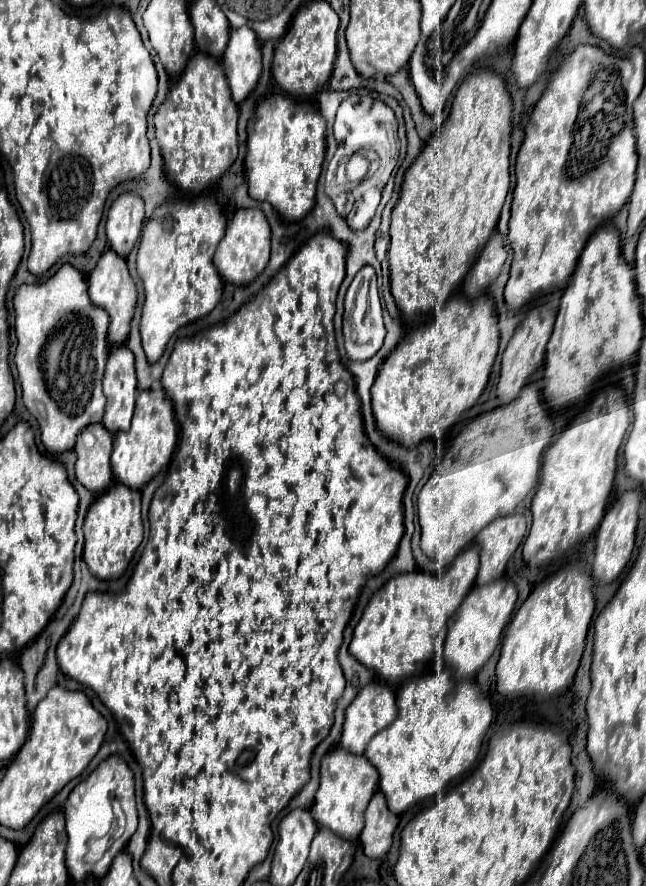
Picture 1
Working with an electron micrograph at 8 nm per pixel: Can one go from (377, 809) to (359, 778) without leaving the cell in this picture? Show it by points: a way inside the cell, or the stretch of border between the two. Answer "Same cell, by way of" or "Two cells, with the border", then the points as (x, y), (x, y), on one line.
Two cells, with the border (358, 842), (364, 828), (365, 810), (373, 794), (378, 789)

